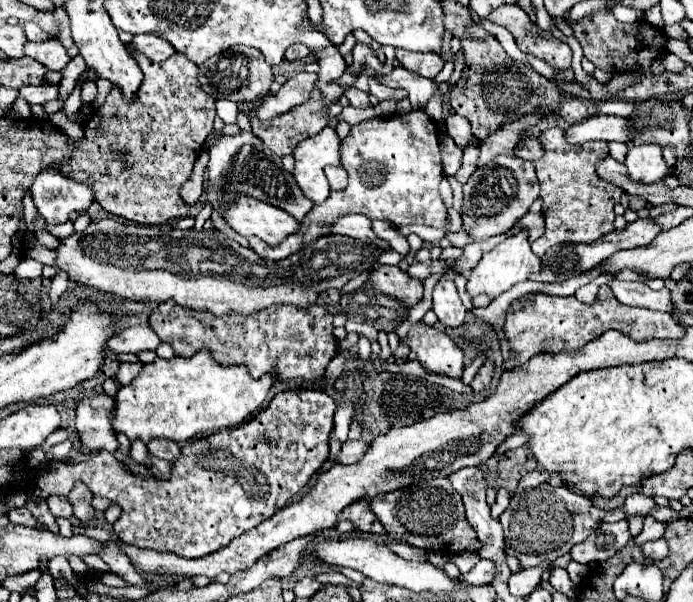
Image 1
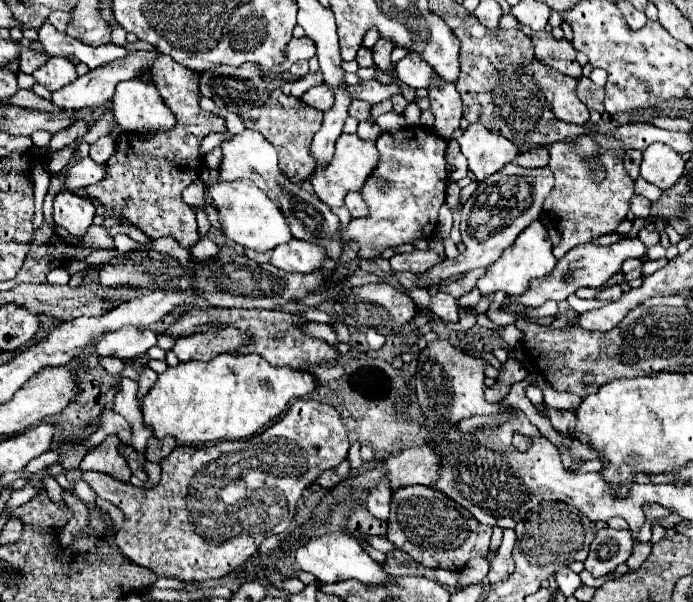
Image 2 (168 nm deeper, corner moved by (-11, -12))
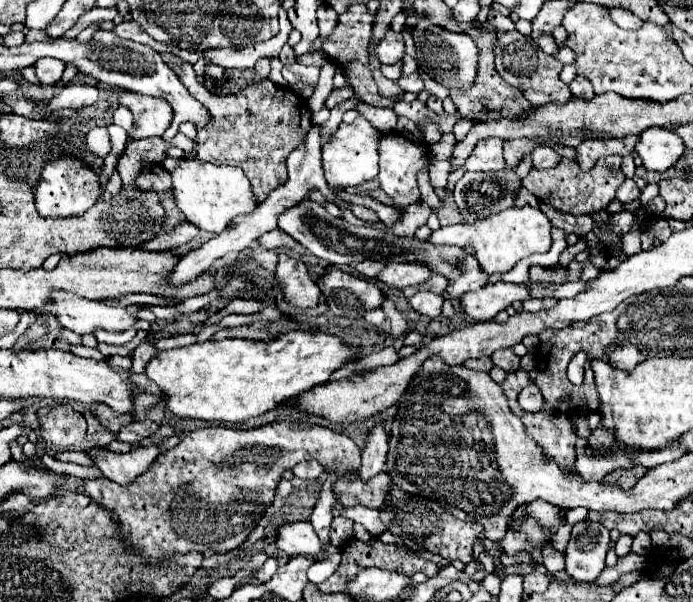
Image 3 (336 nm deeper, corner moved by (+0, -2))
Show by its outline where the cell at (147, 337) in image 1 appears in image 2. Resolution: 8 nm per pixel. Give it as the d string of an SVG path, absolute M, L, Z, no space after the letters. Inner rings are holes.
M123 326L113 332L105 332L95 340L95 352L99 356L115 358L133 358L145 354L151 346L157 344L157 334L143 326Z

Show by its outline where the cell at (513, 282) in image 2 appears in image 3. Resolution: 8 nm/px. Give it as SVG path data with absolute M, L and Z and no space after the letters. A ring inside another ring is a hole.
M532 206L524 208L508 208L500 214L494 214L490 218L484 218L474 224L454 224L444 226L436 232L432 232L430 242L434 246L472 246L476 252L476 258L480 262L480 268L492 276L492 274L506 274L510 272L522 258L528 258L532 254L542 254L550 250L552 236L550 236L552 224L546 218L544 212Z

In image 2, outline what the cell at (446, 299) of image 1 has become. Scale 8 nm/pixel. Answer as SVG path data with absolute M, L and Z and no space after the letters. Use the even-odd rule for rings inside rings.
M437 292L429 306L429 312L433 312L437 318L445 320L445 322L457 322L459 320L459 308L457 308L457 300L453 296L447 296L445 292Z

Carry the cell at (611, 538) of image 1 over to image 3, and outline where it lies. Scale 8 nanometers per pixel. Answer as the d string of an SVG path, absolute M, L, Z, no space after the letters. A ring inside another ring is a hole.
M578 522L572 528L572 536L566 556L566 574L578 582L592 582L604 570L606 552L610 546L610 530L600 522Z

